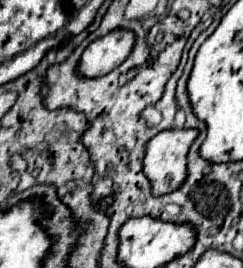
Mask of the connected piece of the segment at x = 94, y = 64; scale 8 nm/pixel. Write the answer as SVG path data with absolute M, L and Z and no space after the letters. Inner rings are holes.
M116 29L86 47L80 57L78 71L84 77L106 75L128 59L132 45L136 45L136 35L130 29Z

